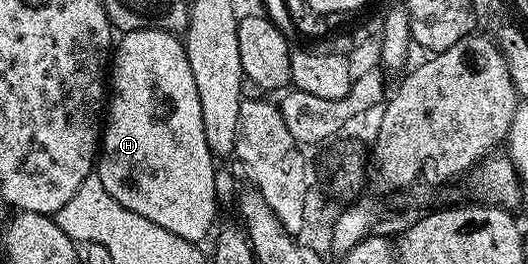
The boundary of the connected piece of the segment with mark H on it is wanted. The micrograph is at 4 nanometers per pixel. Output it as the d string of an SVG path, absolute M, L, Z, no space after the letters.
M128 30L121 35L122 39L117 39L112 50L112 61L108 66L108 105L104 110L104 125L100 130L100 153L96 158L96 173L100 184L124 208L144 216L144 220L152 220L152 224L160 224L160 228L168 228L176 236L184 240L198 244L201 238L210 230L210 225L214 222L214 213L220 208L220 201L216 194L216 187L213 184L213 176L216 169L215 155L210 153L208 140L204 136L203 113L200 112L199 93L196 89L196 82L192 77L192 68L188 62L186 47L181 39L170 34L166 30Z

